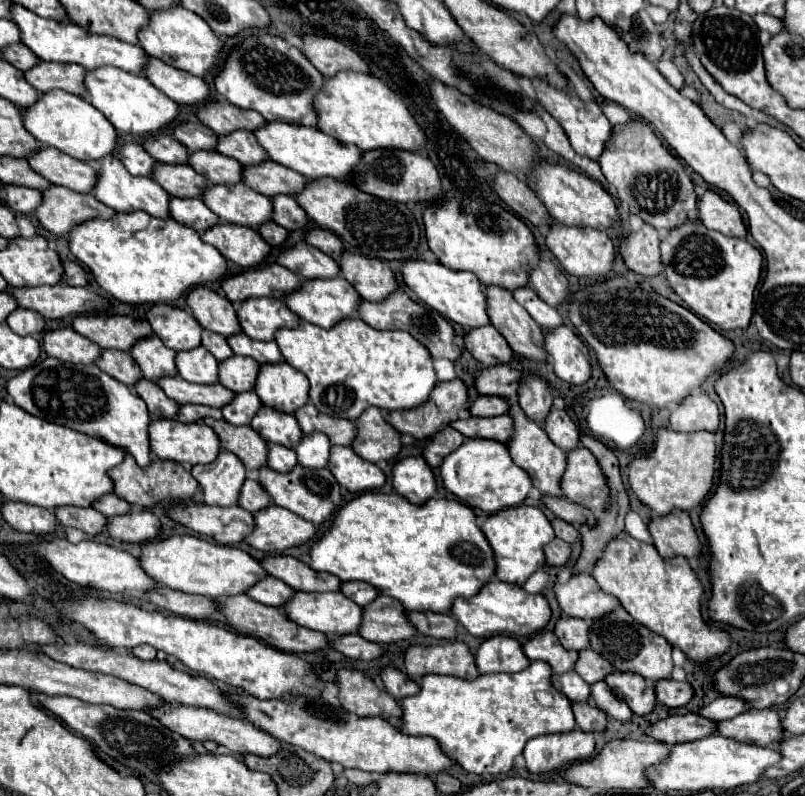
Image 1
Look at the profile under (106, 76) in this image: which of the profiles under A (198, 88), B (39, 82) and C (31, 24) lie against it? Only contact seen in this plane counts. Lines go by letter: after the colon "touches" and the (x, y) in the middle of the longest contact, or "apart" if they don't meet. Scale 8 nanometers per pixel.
A: touches (161, 91)
B: touches (85, 84)
C: touches (117, 68)

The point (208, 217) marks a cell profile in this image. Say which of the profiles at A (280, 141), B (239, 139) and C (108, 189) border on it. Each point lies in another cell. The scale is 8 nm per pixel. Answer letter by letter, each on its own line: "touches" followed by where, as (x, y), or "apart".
A: apart
B: apart
C: touches (169, 207)

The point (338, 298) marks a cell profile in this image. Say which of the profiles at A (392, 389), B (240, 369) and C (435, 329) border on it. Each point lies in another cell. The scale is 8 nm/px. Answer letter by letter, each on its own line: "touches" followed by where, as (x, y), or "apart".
A: touches (326, 328)
B: apart
C: touches (359, 307)

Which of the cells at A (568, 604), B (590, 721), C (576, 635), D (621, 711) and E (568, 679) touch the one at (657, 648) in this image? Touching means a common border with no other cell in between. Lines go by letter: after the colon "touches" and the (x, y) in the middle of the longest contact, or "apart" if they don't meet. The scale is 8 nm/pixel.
A: touches (605, 615)
B: apart
C: touches (589, 634)
D: apart
E: apart

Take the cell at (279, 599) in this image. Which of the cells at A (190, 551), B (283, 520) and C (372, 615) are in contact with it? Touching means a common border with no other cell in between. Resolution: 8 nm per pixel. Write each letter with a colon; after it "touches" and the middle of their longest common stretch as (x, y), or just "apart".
A: touches (256, 584)
B: apart
C: apart

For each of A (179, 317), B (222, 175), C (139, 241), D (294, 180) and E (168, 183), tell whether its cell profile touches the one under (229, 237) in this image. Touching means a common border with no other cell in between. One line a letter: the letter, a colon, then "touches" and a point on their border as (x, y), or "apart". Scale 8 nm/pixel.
A: apart
B: apart
C: touches (213, 246)
D: apart
E: apart

